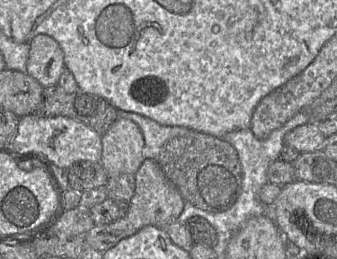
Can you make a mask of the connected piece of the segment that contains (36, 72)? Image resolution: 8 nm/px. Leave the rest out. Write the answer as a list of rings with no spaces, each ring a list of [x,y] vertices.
[[[39,34],[29,44],[27,74],[44,88],[57,85],[65,69],[64,53],[58,42],[49,35]]]

